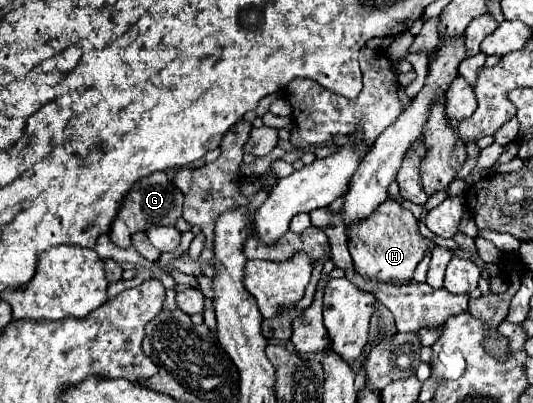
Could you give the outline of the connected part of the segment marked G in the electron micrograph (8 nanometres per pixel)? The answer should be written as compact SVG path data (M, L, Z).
M153 172L151 176L143 178L133 186L133 190L125 196L123 200L123 210L119 210L109 238L119 246L119 248L129 248L131 246L131 236L135 232L145 232L153 224L161 226L175 226L175 222L181 218L181 206L183 206L183 192L167 178L165 172Z

